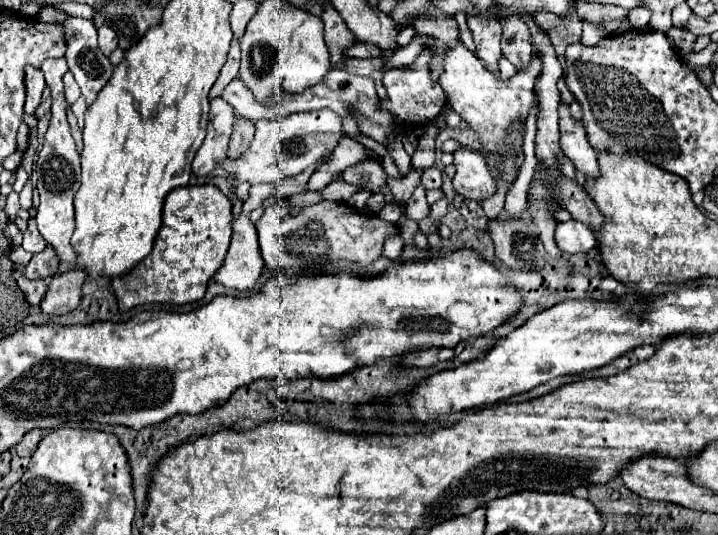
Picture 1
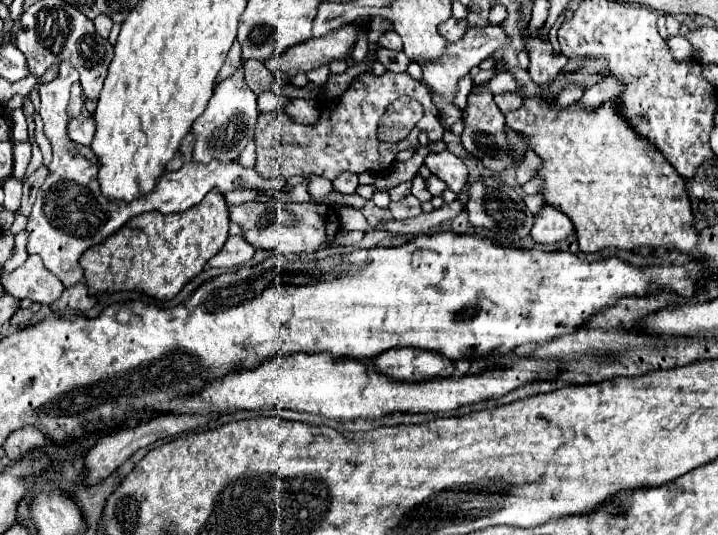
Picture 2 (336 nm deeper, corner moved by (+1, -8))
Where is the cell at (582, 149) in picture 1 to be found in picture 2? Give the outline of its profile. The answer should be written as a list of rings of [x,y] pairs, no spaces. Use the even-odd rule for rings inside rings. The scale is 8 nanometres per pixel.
[[[523,31],[523,37],[529,41],[527,43],[527,49],[529,49],[529,75],[531,79],[541,85],[541,87],[547,87],[551,85],[551,81],[557,77],[557,73],[565,67],[567,63],[567,57],[565,55],[553,55],[553,47],[549,45],[549,41],[545,41],[541,37],[541,33],[537,33],[537,37],[529,39],[527,37],[527,31]]]

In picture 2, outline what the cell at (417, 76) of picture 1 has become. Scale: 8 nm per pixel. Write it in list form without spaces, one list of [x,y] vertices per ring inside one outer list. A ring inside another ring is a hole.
[[[365,71],[351,83],[351,87],[341,97],[337,97],[335,101],[327,101],[327,99],[319,101],[319,105],[321,105],[321,121],[315,125],[307,125],[307,127],[289,119],[289,115],[283,109],[259,115],[259,121],[255,127],[255,135],[257,135],[255,169],[261,173],[262,177],[266,179],[279,177],[280,167],[281,175],[285,179],[293,175],[319,175],[319,177],[333,181],[343,171],[381,173],[393,163],[393,157],[397,151],[421,147],[419,131],[425,131],[429,141],[439,141],[445,131],[441,127],[439,109],[431,101],[429,87],[413,79],[409,73],[385,71],[385,75],[377,77],[371,71]],[[401,95],[409,95],[417,99],[423,105],[425,113],[421,121],[413,127],[409,137],[405,137],[399,143],[385,143],[377,137],[377,125],[387,105],[393,103]]]

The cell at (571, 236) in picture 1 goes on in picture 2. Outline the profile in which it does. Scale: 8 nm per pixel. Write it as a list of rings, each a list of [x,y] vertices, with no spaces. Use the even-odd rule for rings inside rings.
[[[545,205],[535,215],[535,223],[533,223],[533,229],[531,229],[531,237],[539,245],[557,245],[559,241],[565,241],[573,233],[575,231],[573,231],[571,219],[551,205]]]

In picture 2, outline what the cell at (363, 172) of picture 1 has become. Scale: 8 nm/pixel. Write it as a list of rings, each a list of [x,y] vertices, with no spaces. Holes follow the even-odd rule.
[[[341,173],[341,175],[333,181],[335,191],[345,193],[345,195],[353,195],[355,189],[357,189],[357,185],[359,185],[359,181],[357,181],[357,175],[355,175],[355,173]]]

